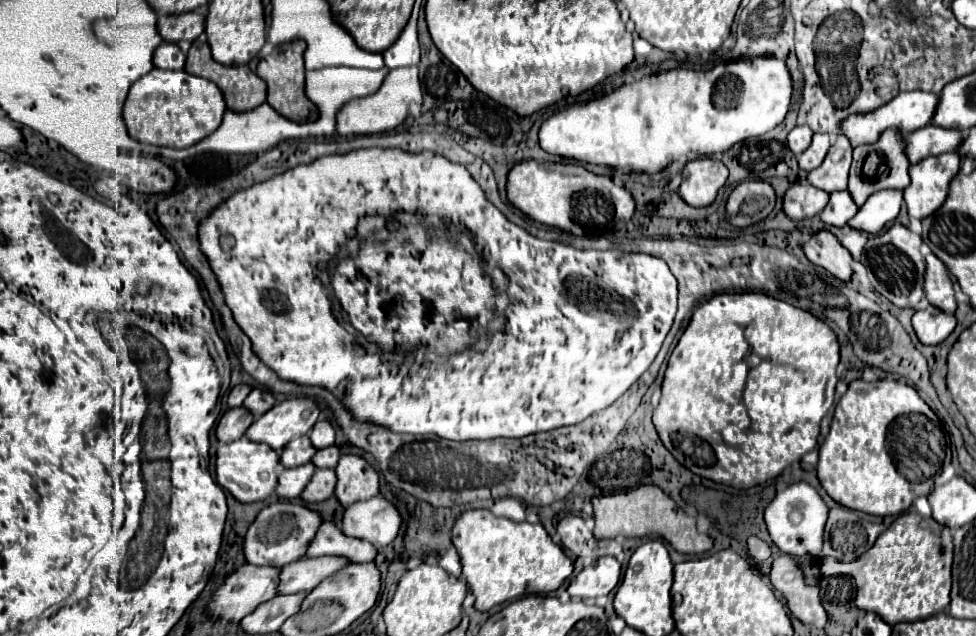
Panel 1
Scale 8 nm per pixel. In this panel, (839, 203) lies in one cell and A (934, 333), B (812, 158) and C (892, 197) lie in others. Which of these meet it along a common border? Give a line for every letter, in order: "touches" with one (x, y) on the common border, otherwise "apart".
A: apart
B: apart
C: touches (852, 216)

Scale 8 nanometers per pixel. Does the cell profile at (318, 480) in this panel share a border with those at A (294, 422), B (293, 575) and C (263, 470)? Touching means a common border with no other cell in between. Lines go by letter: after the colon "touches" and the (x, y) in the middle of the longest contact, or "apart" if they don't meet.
A: apart
B: apart
C: apart

